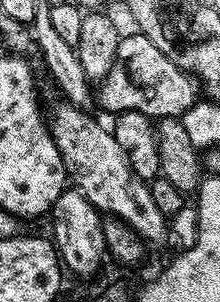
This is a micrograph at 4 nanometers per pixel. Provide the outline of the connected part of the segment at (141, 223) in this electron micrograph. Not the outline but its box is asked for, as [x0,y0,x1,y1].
[49,104,169,244]

